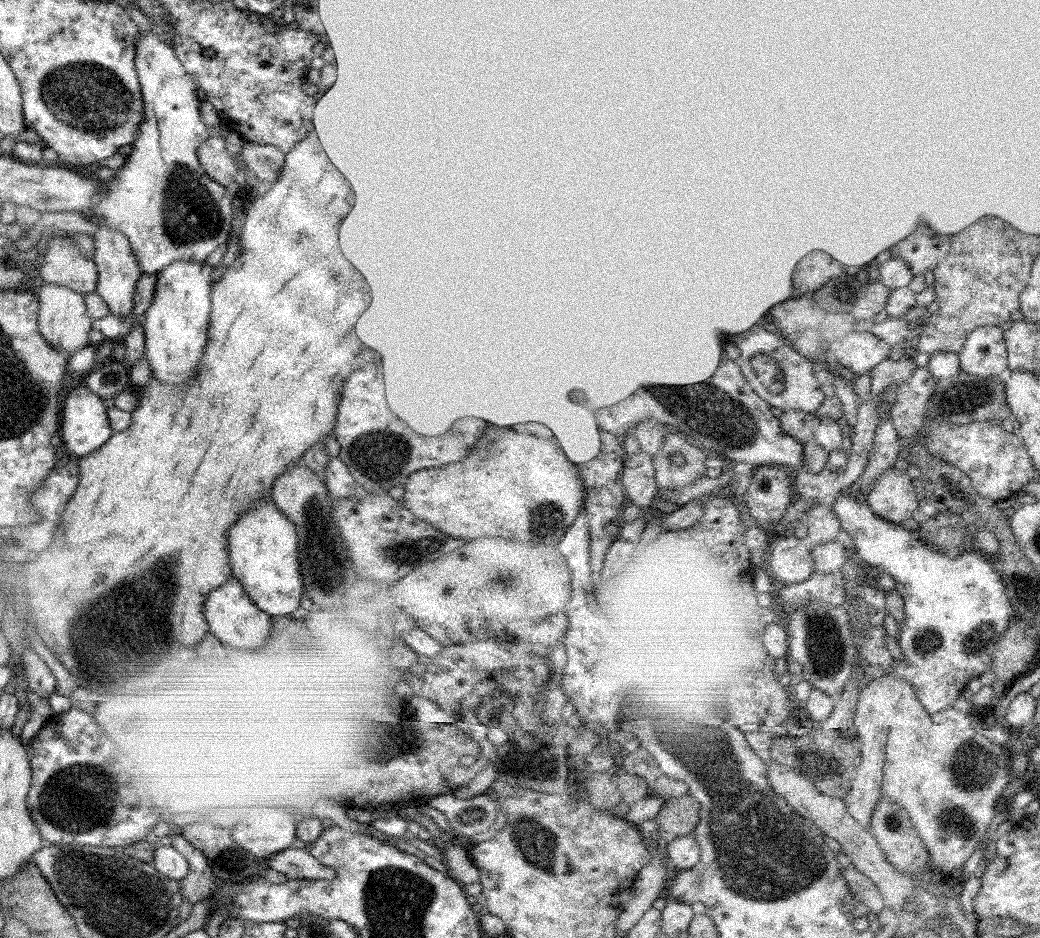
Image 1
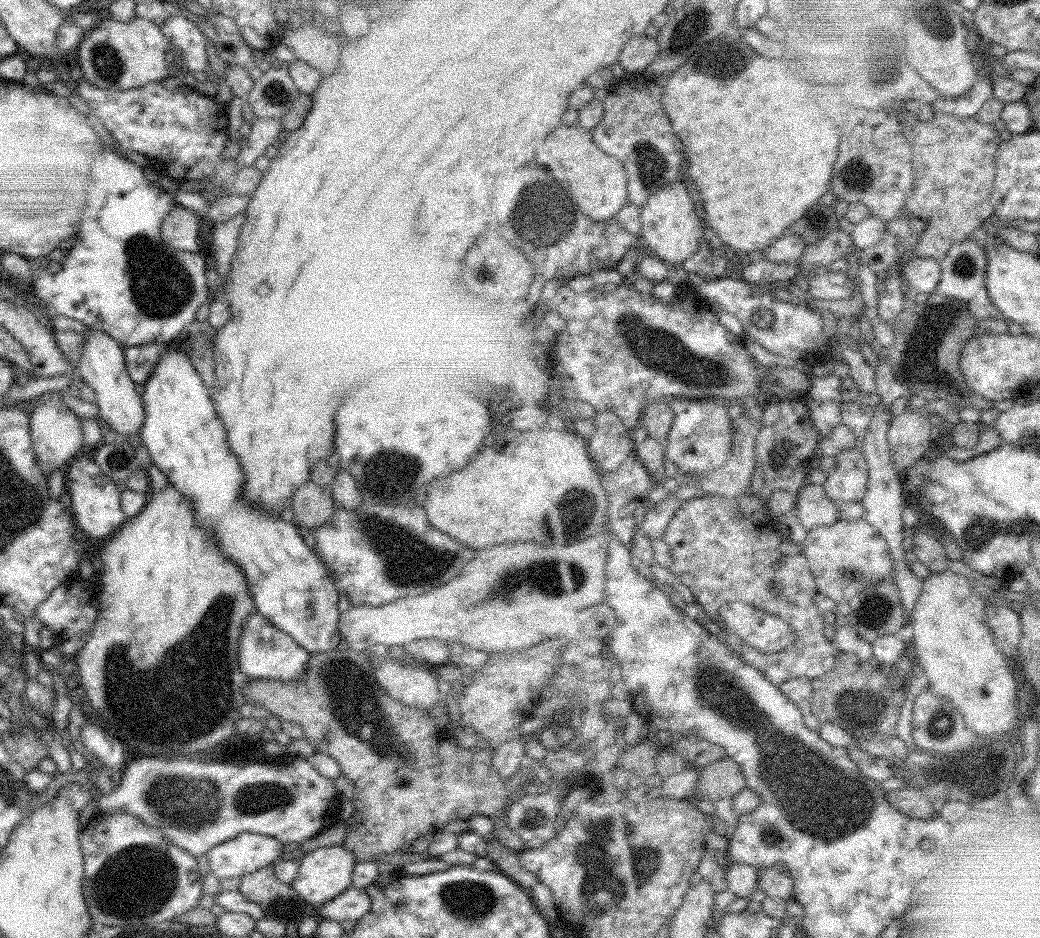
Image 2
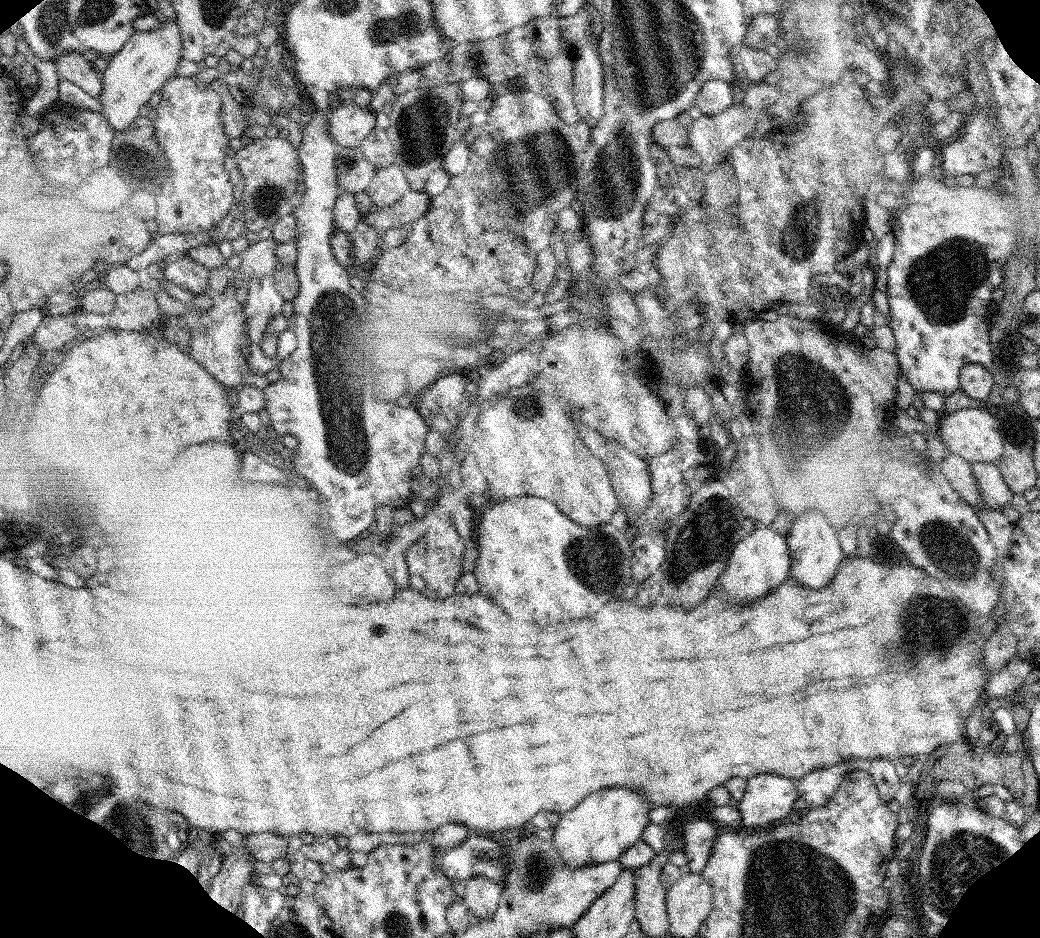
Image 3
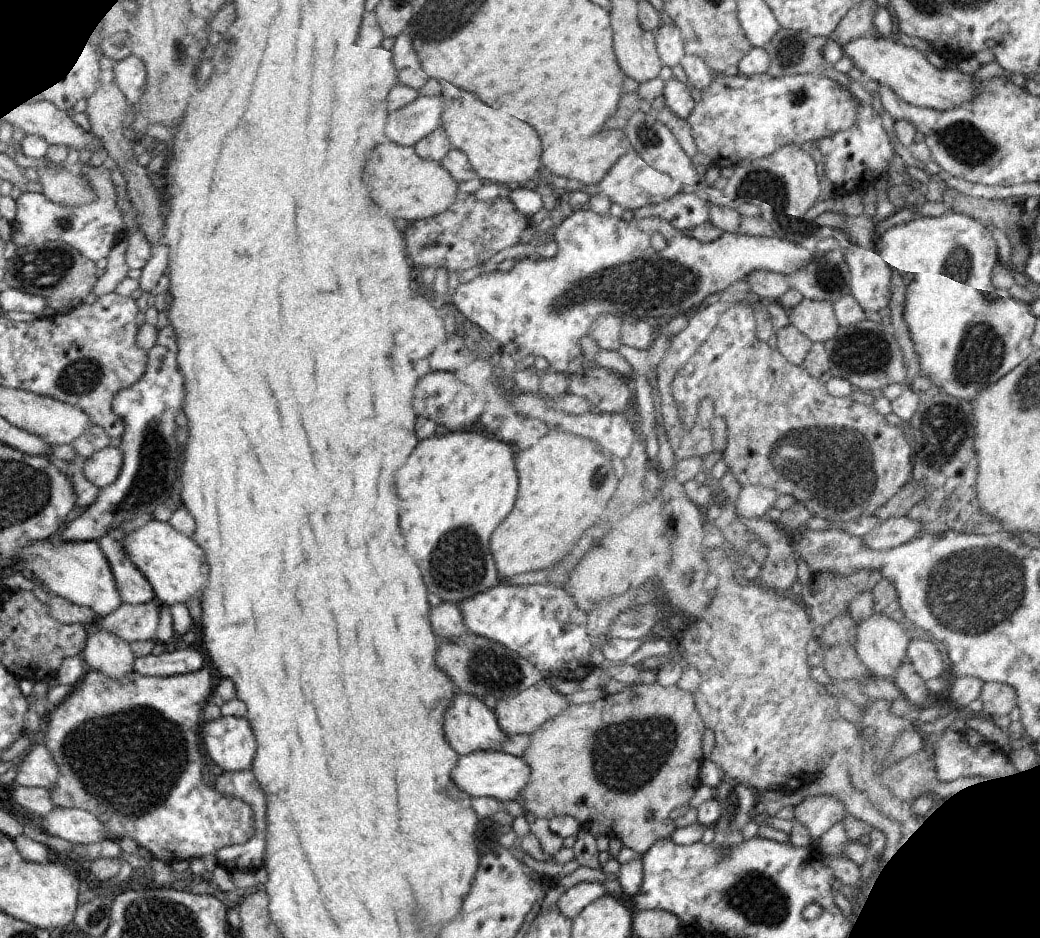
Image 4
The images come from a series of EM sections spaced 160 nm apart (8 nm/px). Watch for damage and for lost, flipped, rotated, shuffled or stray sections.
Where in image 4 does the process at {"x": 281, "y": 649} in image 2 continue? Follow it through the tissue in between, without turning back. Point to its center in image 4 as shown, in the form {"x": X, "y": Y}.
{"x": 501, "y": 775}

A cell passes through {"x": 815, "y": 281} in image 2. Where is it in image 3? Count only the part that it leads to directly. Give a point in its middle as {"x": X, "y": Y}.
{"x": 187, "y": 272}

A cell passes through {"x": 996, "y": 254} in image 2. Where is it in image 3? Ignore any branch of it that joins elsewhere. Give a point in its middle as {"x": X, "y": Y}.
{"x": 145, "y": 60}

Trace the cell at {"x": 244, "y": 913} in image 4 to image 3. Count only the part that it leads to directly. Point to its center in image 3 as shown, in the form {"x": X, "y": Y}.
{"x": 977, "y": 768}

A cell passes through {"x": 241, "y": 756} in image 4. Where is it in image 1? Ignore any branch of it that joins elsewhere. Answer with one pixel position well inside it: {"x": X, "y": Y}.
{"x": 84, "y": 427}

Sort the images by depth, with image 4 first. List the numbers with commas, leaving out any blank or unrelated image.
4, 3, 1, 2

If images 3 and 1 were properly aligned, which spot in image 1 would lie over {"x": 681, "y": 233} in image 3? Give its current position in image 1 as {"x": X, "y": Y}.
{"x": 607, "y": 747}

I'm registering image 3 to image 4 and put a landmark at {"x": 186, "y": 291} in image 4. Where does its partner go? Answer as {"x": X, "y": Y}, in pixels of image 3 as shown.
{"x": 317, "y": 811}

